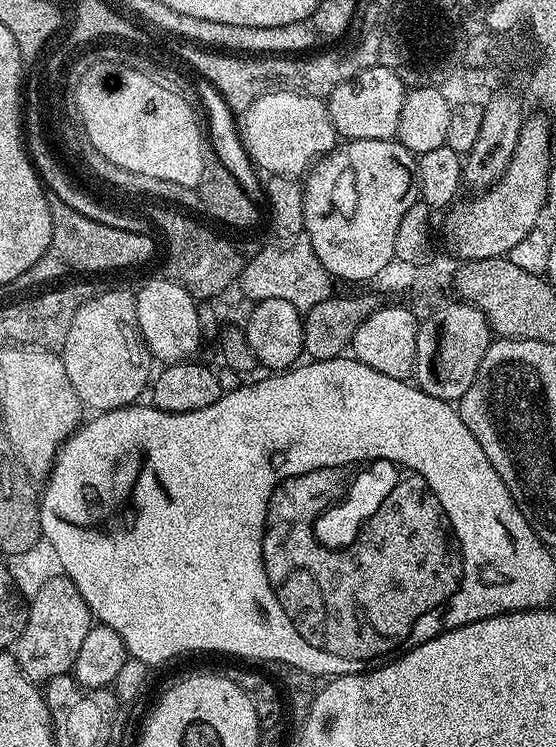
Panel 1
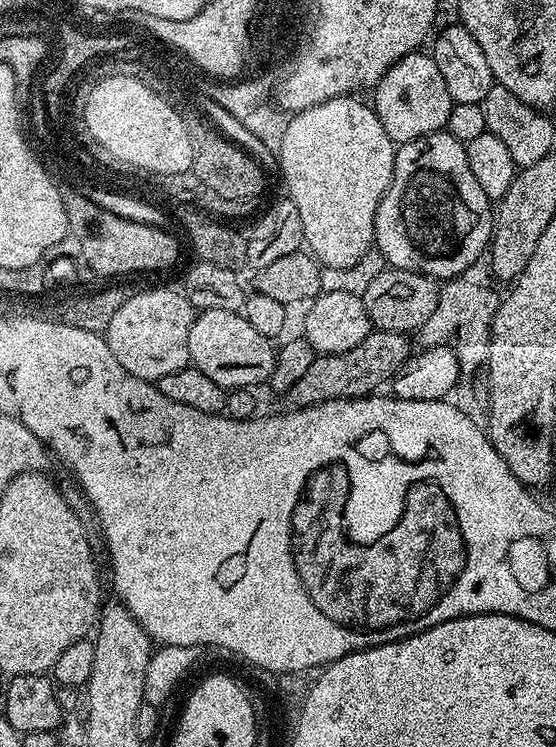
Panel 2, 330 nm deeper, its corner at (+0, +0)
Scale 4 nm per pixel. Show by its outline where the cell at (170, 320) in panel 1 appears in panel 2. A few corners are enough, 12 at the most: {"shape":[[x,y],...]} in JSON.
{"shape":[[206,309],[190,326],[191,367],[220,388],[271,377],[273,341],[240,312]]}

